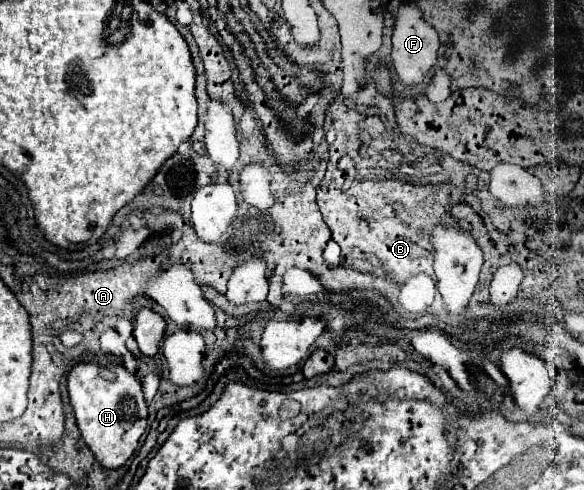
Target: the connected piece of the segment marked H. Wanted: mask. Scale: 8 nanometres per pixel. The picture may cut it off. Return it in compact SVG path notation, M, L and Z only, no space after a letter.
M81 362L71 368L67 376L67 390L81 436L93 450L95 458L105 468L123 466L139 448L139 438L147 426L147 406L137 376L133 376L125 366Z

